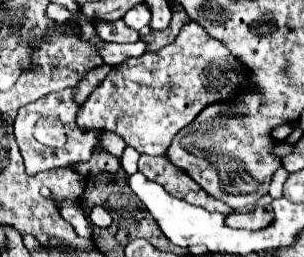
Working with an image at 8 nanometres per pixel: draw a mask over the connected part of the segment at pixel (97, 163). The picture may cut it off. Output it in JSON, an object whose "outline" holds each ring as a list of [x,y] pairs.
{"outline":[[[94,150],[92,152],[92,158],[88,162],[78,162],[76,166],[72,166],[72,170],[84,178],[88,176],[96,176],[96,174],[102,174],[102,172],[108,172],[108,174],[114,174],[122,168],[120,164],[120,158],[112,156],[110,152],[106,150]]]}

